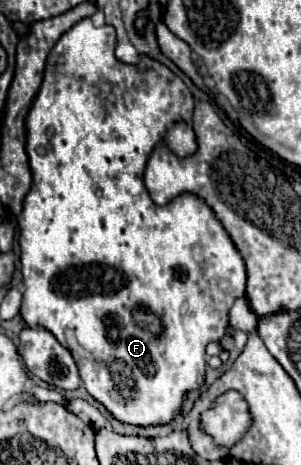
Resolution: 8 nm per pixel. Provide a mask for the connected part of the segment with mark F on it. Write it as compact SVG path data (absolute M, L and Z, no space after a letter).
M83 18L79 24L75 24L71 30L67 30L57 44L51 50L51 60L47 58L45 74L41 88L37 96L33 98L33 104L29 108L29 114L25 118L27 126L27 144L25 152L29 156L29 168L31 168L31 190L27 192L23 200L23 212L21 212L21 234L19 234L19 250L21 250L21 274L23 274L23 304L21 304L21 316L27 322L27 326L43 326L49 332L55 334L55 338L73 352L75 364L79 368L79 376L87 388L87 392L99 400L117 420L139 424L139 426L151 426L151 424L165 424L173 416L179 414L181 402L187 390L199 388L205 380L205 346L209 342L217 342L225 334L225 326L229 324L229 308L235 302L235 298L245 294L245 262L241 254L237 252L233 240L225 232L223 224L217 220L213 210L195 194L179 194L165 206L157 206L143 182L145 164L155 150L159 142L167 144L171 152L175 152L179 158L191 156L197 150L197 140L191 124L193 116L193 94L185 86L185 82L173 74L165 64L141 56L141 62L137 66L125 64L117 60L115 56L115 28L111 24L93 26L91 18Z

